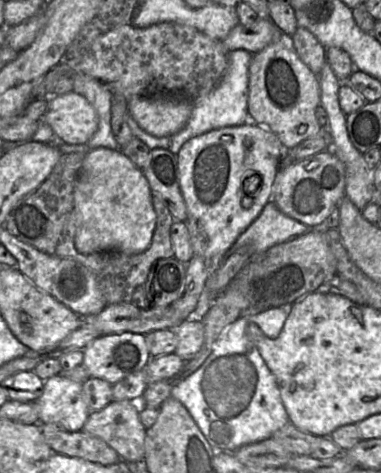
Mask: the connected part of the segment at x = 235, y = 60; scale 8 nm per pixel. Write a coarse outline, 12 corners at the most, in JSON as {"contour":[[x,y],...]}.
{"contour":[[229,52],[218,86],[193,103],[180,132],[154,137],[129,115],[133,135],[178,155],[190,139],[248,122],[253,54]]}

